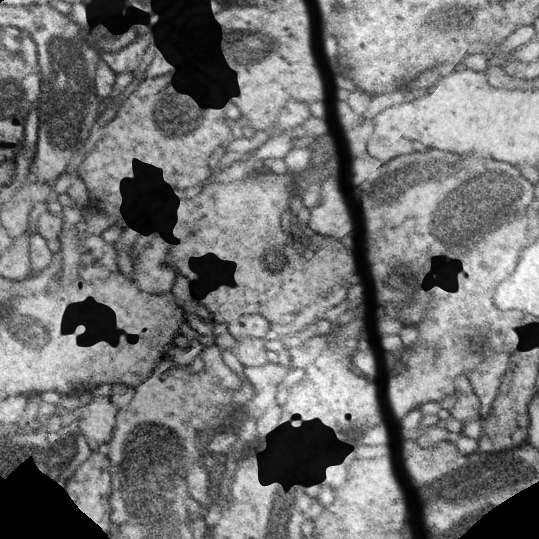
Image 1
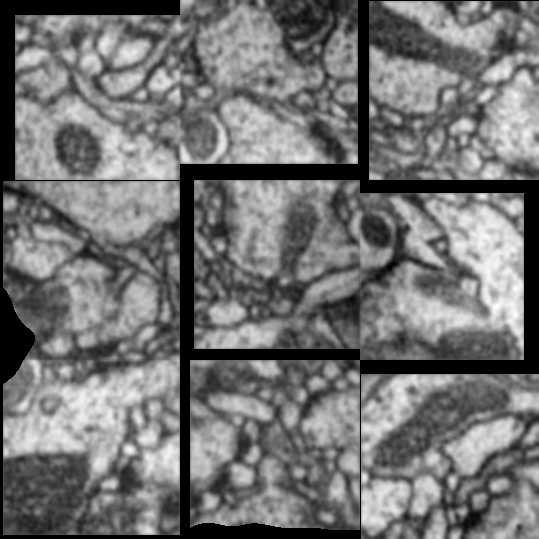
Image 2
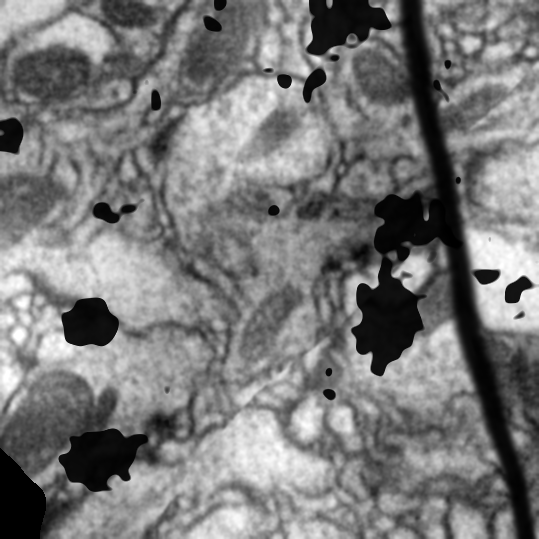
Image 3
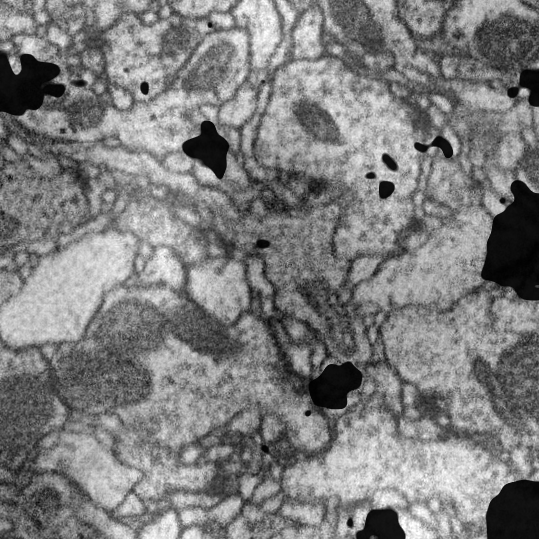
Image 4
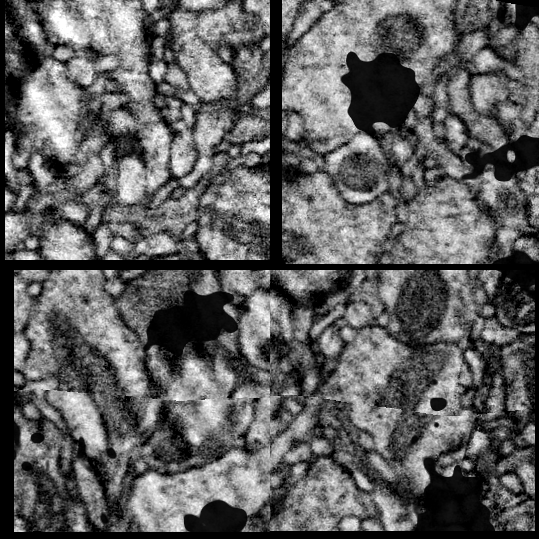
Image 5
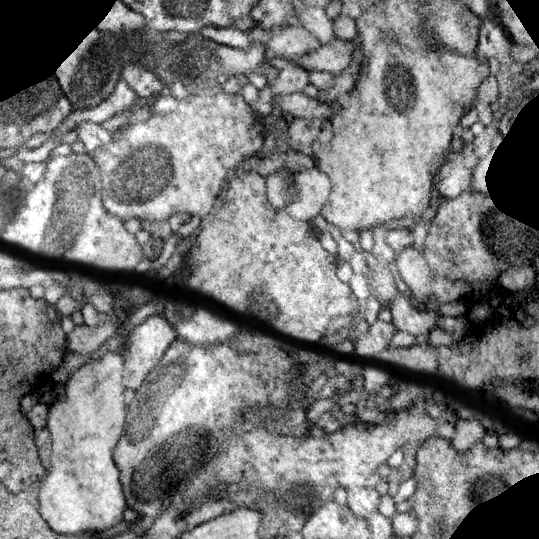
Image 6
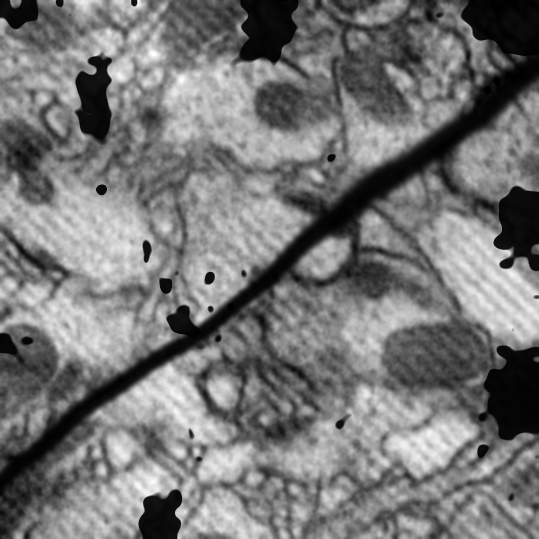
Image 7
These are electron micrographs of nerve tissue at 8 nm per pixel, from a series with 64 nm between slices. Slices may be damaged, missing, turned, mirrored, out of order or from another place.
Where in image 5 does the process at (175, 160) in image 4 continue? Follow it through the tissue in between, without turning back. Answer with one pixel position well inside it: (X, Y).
(331, 346)

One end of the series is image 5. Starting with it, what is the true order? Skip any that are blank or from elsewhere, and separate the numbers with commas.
5, 2, 6, 1, 7, 3, 4

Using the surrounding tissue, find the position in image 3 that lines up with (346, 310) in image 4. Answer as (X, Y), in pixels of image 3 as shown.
(245, 327)

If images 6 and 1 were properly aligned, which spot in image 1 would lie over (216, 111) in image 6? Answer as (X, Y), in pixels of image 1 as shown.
(104, 160)

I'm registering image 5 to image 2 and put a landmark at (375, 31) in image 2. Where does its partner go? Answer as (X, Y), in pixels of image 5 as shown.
(411, 372)

